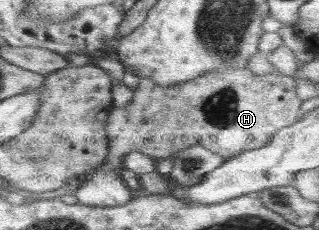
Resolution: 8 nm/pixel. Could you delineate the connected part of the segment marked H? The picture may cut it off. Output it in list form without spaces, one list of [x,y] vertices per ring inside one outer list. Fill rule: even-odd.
[[[247,67],[245,69],[223,68],[215,72],[201,74],[183,84],[160,86],[151,78],[141,78],[134,91],[133,100],[127,106],[117,106],[109,113],[106,122],[109,140],[106,160],[97,171],[115,171],[124,169],[124,156],[138,151],[155,160],[172,158],[172,154],[180,152],[191,145],[201,143],[205,148],[228,160],[247,150],[256,150],[271,141],[278,130],[293,125],[302,116],[302,100],[295,90],[295,79],[292,75],[272,72],[255,75]]]

